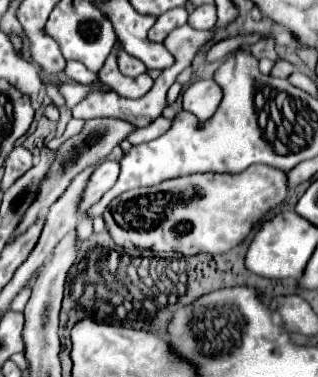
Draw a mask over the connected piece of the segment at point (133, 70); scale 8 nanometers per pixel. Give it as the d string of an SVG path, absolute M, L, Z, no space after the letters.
M119 40L115 42L115 50L117 50L117 66L123 76L135 78L147 70L147 68L143 68L143 64L139 60L135 60L133 56L127 56L127 52L123 52L123 44Z

